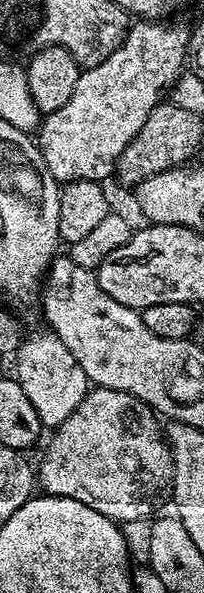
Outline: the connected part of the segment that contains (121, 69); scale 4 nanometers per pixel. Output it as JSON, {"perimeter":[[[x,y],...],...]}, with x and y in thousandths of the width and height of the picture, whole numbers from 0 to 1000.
{"perimeter":[[[676,32],[642,40],[637,47],[618,52],[618,62],[598,69],[598,76],[569,86],[549,86],[549,93],[529,93],[529,99],[510,99],[510,106],[490,106],[446,116],[402,116],[382,125],[382,138],[353,153],[353,160],[324,174],[314,174],[275,187],[221,192],[201,199],[196,216],[176,224],[176,243],[206,253],[206,275],[240,293],[270,305],[319,309],[328,305],[471,305],[485,309],[515,307],[515,298],[564,290],[588,261],[608,255],[608,248],[627,248],[637,236],[667,228],[667,221],[686,221],[686,214],[706,211],[706,201],[740,187],[750,187],[775,175],[784,165],[775,164],[819,155],[848,145],[853,138],[873,135],[882,125],[897,121],[892,96],[917,94],[922,89],[922,49],[892,42],[814,42],[833,39],[799,39],[775,32]]]}

